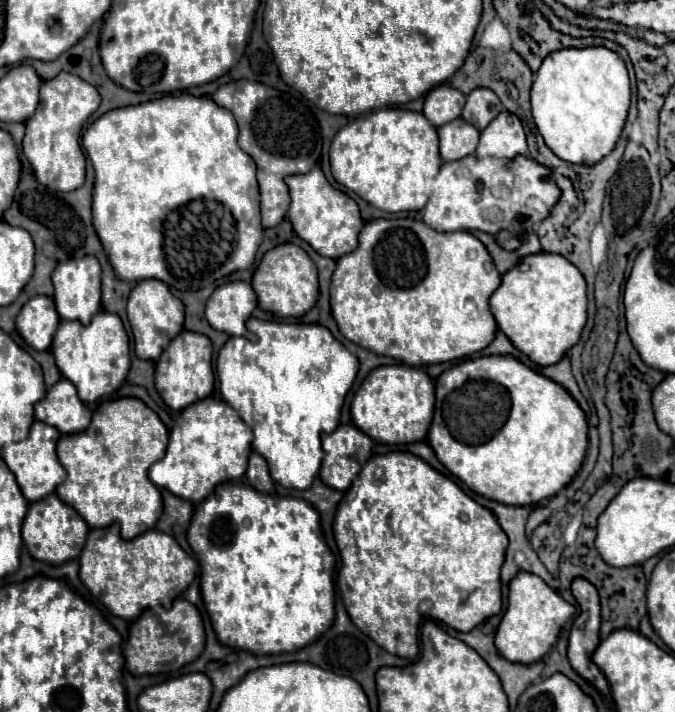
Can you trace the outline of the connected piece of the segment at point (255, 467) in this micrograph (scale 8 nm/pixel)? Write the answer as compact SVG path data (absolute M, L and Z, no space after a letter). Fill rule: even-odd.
M253 452L249 456L249 466L247 466L247 472L245 472L245 480L247 480L247 484L251 484L257 490L273 494L273 480L269 476L267 462L257 452Z

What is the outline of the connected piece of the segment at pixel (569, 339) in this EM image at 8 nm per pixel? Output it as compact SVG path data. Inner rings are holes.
M551 252L529 254L521 260L519 266L513 266L503 274L501 286L493 292L489 306L499 330L505 332L507 338L535 364L549 366L559 362L581 336L581 330L587 322L587 286L579 268L575 268L575 264L569 260L563 260L563 256L551 256Z

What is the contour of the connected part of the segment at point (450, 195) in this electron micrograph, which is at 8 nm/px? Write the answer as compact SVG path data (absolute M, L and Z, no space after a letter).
M471 154L463 160L443 162L439 172L433 194L423 208L423 222L437 232L481 230L491 234L507 228L507 224L515 224L517 214L521 214L519 228L537 228L551 216L551 208L559 200L555 172L535 164L529 154L511 160L511 164L503 164L503 160L479 160L479 156Z

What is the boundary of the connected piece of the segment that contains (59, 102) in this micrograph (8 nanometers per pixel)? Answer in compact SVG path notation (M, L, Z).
M61 72L41 84L41 100L37 112L25 122L27 134L23 138L23 152L33 166L35 178L43 186L51 190L71 192L83 184L85 156L79 146L79 138L85 120L97 110L99 104L101 96L97 88L71 72Z

